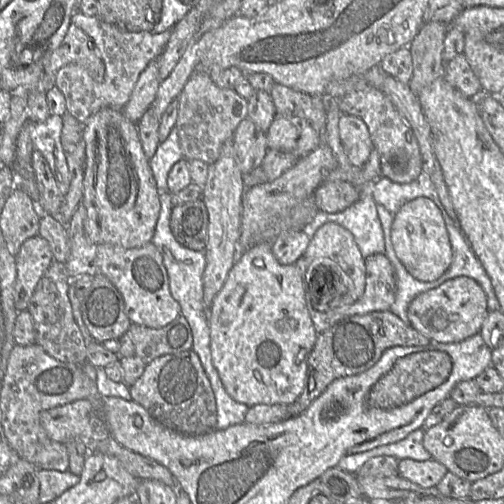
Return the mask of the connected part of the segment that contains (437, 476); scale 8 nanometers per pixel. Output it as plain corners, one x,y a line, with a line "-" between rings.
434,459
398,461
398,476
423,488
435,487
447,472
446,467

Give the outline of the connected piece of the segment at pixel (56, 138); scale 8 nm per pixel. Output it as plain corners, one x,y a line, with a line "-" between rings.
50,115
45,122
27,123
26,127
34,149
47,162
60,193
65,196
70,187
70,175
61,145
62,117

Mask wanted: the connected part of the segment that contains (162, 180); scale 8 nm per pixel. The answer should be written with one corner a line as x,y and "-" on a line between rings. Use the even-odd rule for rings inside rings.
176,126
168,137
158,144
155,154
149,159
149,166
156,182
157,191
167,191
167,177
173,165
183,159

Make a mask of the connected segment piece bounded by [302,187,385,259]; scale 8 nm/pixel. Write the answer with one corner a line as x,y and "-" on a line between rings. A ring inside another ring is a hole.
359,187
359,199
347,209
338,213
318,212
302,231
312,238
325,223
336,223
353,235
354,241
365,259
374,254
384,254
384,233
377,215
377,204
369,187

